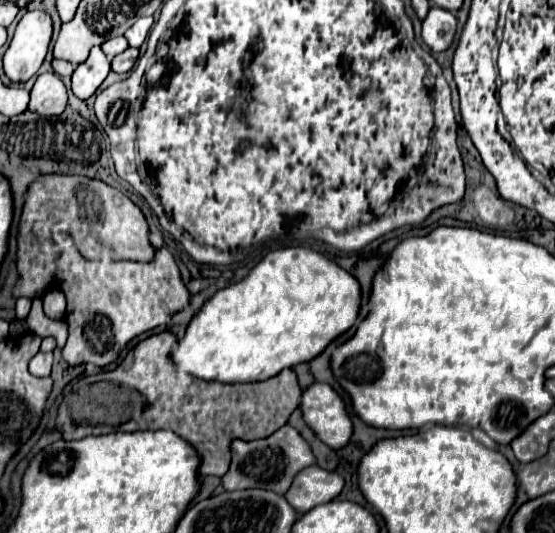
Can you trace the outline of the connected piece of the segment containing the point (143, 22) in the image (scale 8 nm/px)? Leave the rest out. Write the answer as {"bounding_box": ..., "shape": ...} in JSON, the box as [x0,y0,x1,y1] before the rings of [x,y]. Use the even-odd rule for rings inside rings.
{"bounding_box":[125,17,153,47],"shape":[[[141,17],[141,19],[125,33],[129,45],[131,45],[131,47],[141,47],[143,41],[147,39],[147,35],[149,35],[151,25],[153,25],[153,17]]]}

